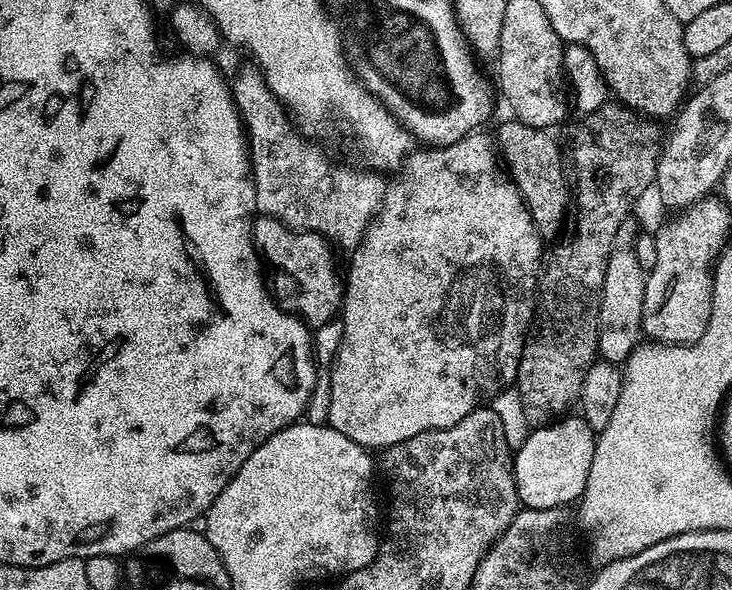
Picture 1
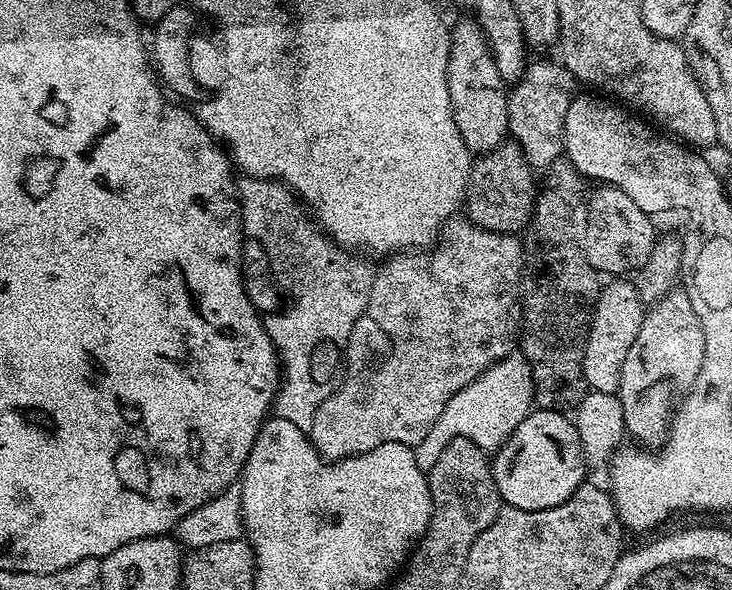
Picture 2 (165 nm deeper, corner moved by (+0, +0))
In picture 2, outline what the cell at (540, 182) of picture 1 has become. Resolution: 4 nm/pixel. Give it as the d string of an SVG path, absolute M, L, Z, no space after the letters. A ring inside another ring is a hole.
M515 142L499 144L494 150L477 155L468 175L467 219L491 232L516 234L527 228L532 219L532 209L536 207L538 191L537 177L535 180L532 175L532 165L526 162L526 154L522 154Z

